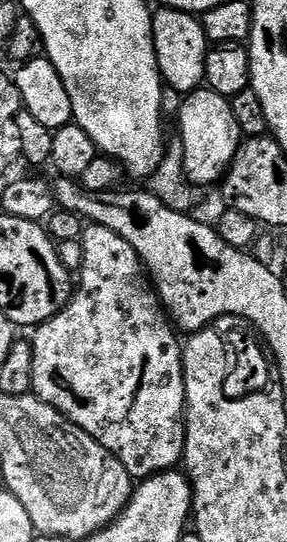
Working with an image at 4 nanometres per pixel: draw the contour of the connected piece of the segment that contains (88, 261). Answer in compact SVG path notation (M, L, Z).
M94 223L88 224L82 233L81 244L83 265L79 268L77 284L74 286L71 301L59 314L38 326L33 333L35 337L30 338L33 347L33 383L31 388L36 397L49 403L49 407L53 407L60 415L67 418L74 428L82 429L97 443L101 443L103 449L108 449L129 471L132 479L155 477L158 473L174 470L183 459L183 448L187 438L183 420L187 400L183 382L181 341L175 338L176 330L164 310L163 302L159 300L159 294L155 292L152 282L143 268L143 262L139 260L137 251L133 251L133 247L129 247L129 243L125 243L125 239L121 239L121 235L117 235L117 231L109 231L109 227L101 227Z

